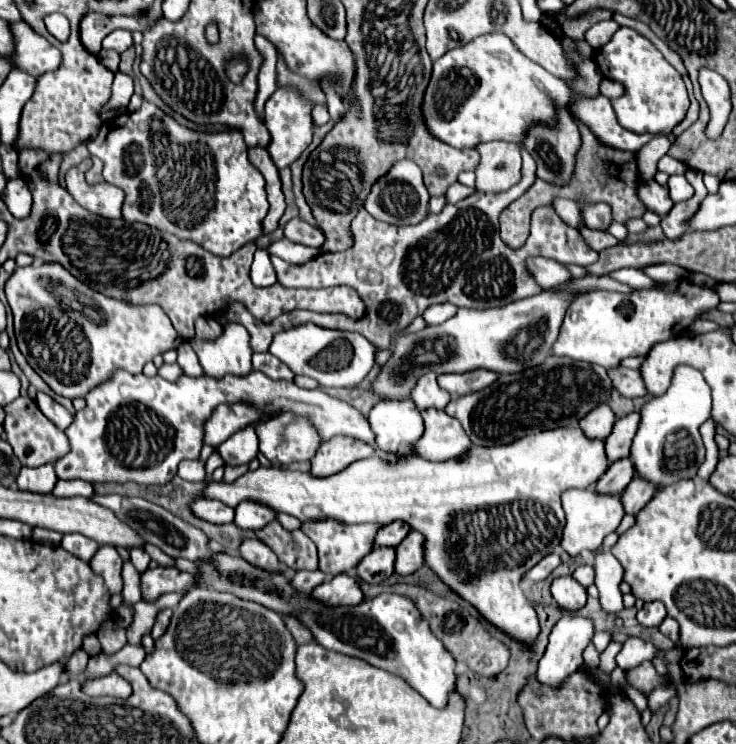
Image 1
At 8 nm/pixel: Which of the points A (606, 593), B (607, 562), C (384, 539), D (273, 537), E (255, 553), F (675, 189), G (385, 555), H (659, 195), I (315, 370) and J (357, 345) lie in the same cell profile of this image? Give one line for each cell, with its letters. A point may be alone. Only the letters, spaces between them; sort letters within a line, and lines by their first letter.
A B
C
D
E
F
G
H
I J

